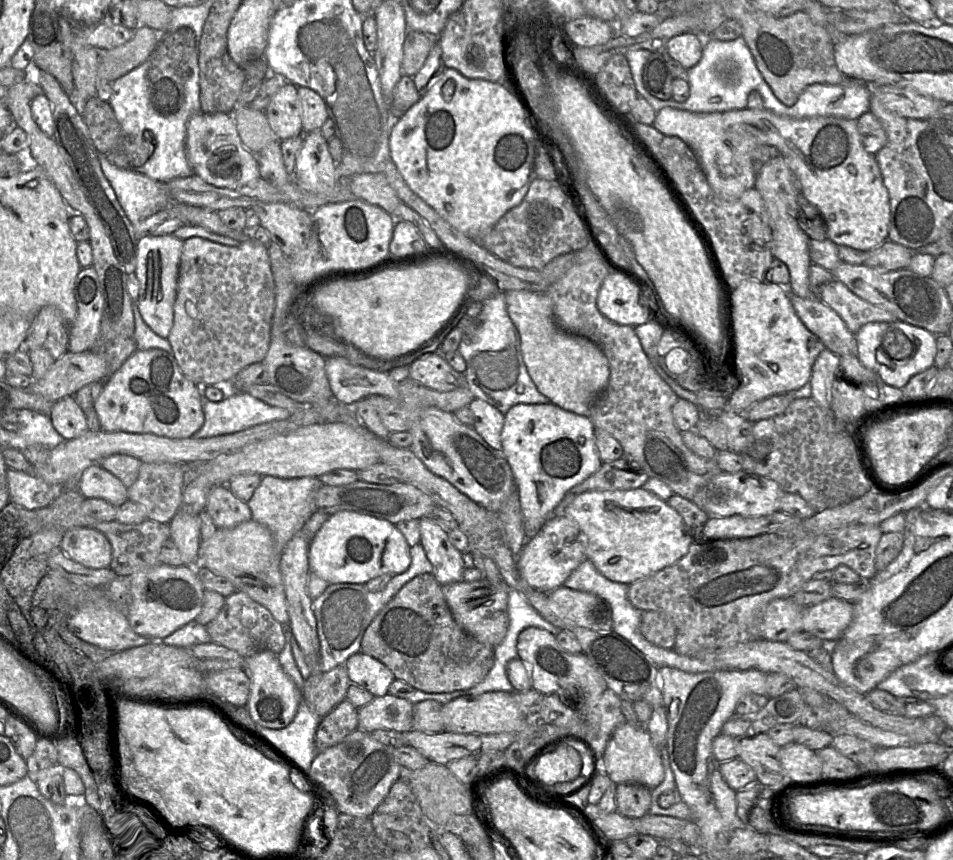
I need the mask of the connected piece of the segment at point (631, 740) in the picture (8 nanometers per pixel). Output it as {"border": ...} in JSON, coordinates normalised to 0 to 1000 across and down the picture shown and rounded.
{"border":[[[659,840],[650,843],[642,852],[633,877],[633,894],[646,912],[671,912],[683,919],[697,906],[697,892],[693,876],[677,844],[667,845]]]}

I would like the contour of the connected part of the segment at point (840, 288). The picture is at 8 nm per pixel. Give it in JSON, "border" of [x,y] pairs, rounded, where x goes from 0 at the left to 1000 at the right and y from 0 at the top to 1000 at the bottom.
{"border":[[[878,324],[861,334],[859,347],[882,369],[896,388],[912,374],[942,372],[937,364],[906,349]]]}

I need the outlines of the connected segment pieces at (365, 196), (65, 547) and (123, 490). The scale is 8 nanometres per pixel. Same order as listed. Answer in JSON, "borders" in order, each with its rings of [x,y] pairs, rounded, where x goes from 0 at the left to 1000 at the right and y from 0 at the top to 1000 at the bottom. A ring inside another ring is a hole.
{"borders":[[[[402,201],[371,203],[367,207],[367,219],[375,231],[396,240],[409,250],[423,236]]],[[[79,612],[67,619],[63,636],[79,653],[94,662],[113,660],[118,652],[118,636],[104,616]]],[[[98,540],[87,548],[82,570],[89,579],[106,579],[122,588],[135,581],[134,567],[105,540]]]]}

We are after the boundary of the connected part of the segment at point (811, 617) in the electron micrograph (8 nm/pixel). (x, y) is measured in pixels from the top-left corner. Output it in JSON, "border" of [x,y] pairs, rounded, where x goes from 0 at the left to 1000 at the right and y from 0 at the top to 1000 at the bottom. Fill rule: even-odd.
{"border":[[[872,694],[843,708],[841,735],[874,749],[892,728],[895,716],[896,701]]]}

